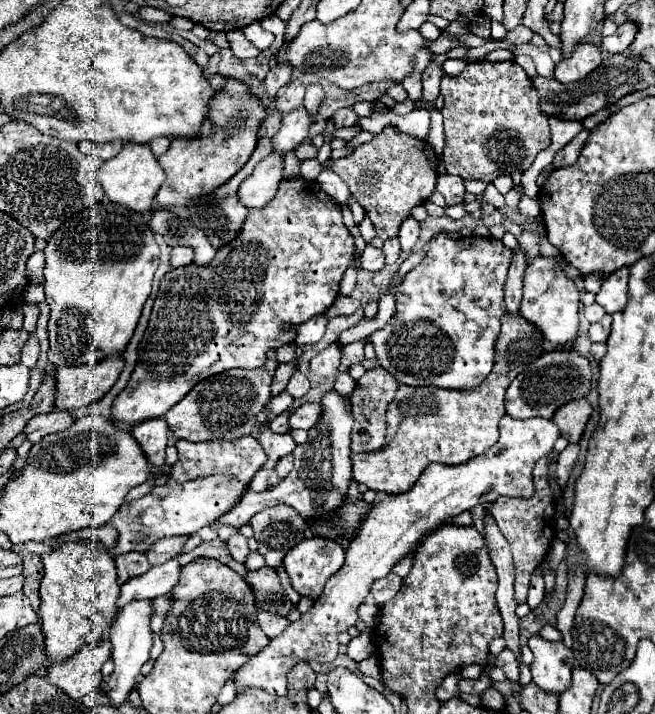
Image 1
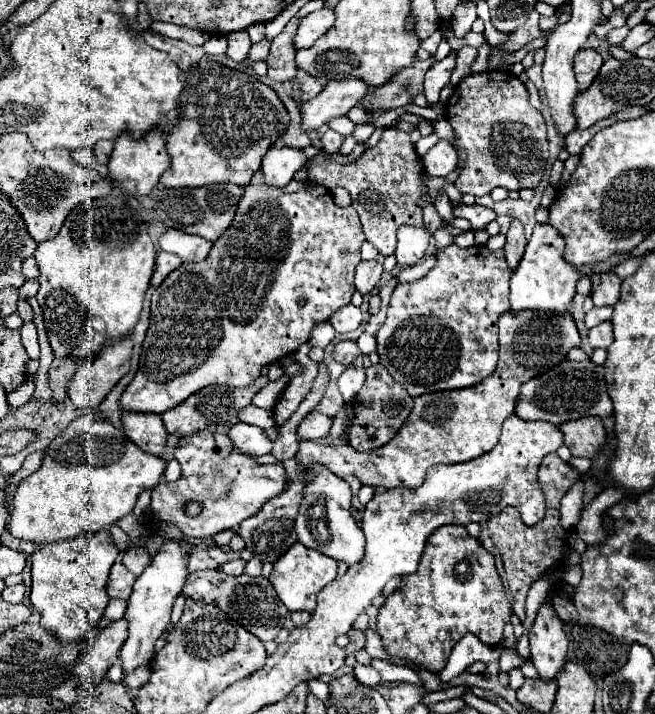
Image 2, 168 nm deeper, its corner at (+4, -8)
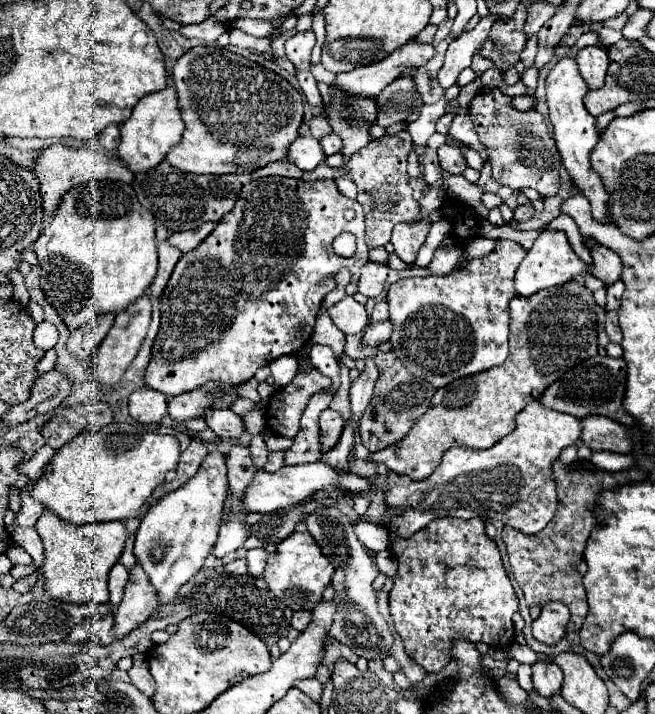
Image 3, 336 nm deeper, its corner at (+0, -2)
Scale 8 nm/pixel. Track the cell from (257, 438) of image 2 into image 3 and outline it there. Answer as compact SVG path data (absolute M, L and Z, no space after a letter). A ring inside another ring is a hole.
M225 409L225 411L207 411L205 413L205 423L219 437L239 439L241 435L247 433L245 427L243 427L241 417L235 415L231 409Z

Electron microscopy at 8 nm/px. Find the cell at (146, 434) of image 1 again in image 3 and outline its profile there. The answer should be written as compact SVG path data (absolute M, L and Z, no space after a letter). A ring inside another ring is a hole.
M139 387L129 395L129 413L139 423L159 423L167 413L165 395L149 387Z

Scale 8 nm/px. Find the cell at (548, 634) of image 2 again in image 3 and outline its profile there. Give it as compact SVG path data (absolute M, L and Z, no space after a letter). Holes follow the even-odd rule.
M545 603L541 615L533 621L533 637L545 645L555 645L565 635L569 609L563 603Z

